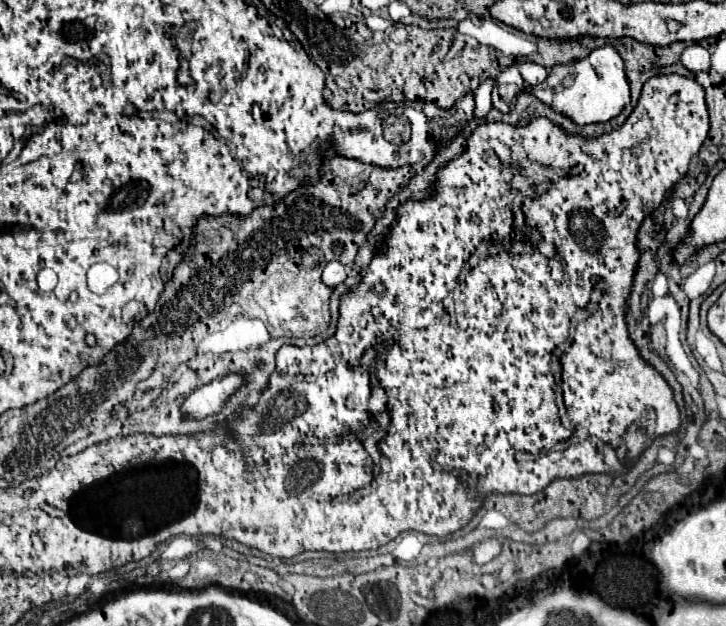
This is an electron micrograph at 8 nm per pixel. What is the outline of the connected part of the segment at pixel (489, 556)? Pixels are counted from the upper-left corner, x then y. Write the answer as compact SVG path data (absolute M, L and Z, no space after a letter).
M487 538L487 540L483 540L483 542L479 542L479 544L475 544L471 548L473 562L479 564L479 566L483 566L483 564L491 562L493 558L497 558L499 552L501 552L501 548L503 548L503 544L501 544L499 538Z

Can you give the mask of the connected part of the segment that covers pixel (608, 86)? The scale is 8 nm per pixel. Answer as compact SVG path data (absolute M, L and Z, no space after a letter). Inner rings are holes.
M611 46L593 50L587 58L577 62L577 67L575 64L554 66L543 83L529 90L537 97L541 96L542 102L551 106L555 112L567 116L577 126L609 122L611 118L619 116L621 110L629 104L629 88L627 88L623 60L617 54L617 50ZM567 74L573 76L573 84L567 88L559 88Z

